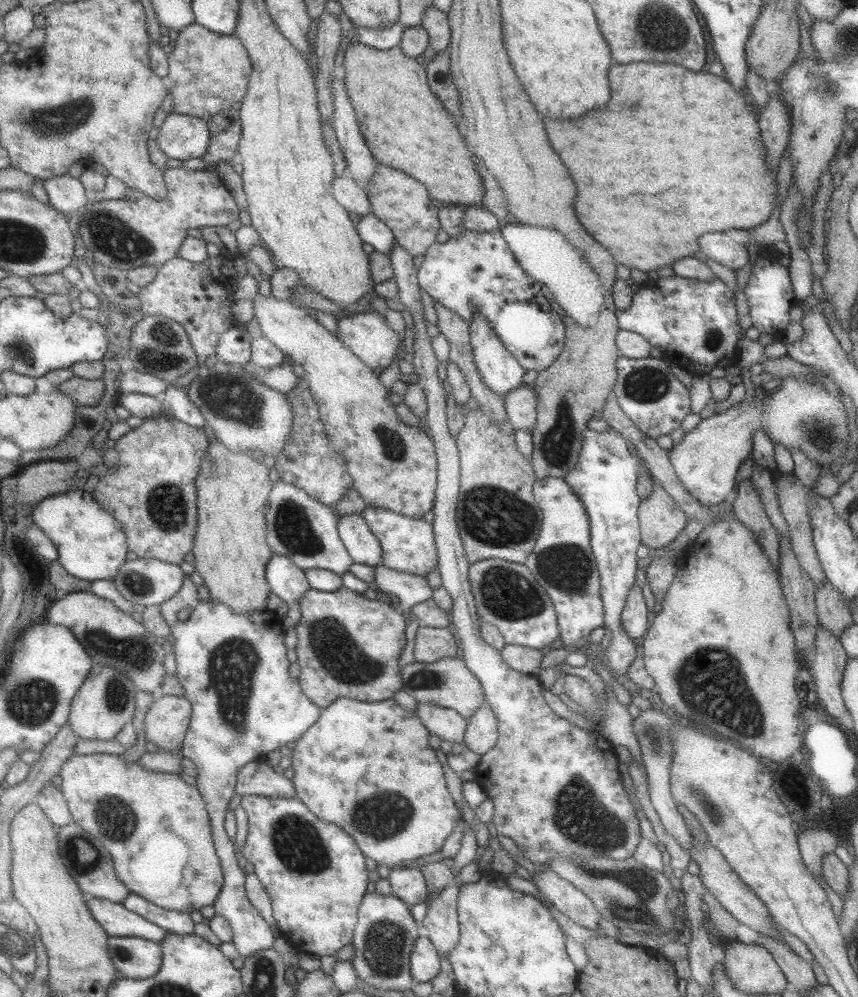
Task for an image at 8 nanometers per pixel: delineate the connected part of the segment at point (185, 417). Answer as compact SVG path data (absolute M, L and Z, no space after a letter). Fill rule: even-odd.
M169 385L160 397L160 401L163 408L172 410L175 422L185 422L190 426L206 429L206 419L189 397L187 386Z

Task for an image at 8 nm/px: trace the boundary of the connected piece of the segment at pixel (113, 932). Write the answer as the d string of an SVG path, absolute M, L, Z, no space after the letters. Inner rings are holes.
M89 896L86 906L92 913L94 920L102 926L109 936L145 938L160 944L168 933L139 914L124 908L122 903Z

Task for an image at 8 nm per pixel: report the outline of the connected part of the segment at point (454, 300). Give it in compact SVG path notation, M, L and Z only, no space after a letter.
M500 227L493 231L466 229L461 236L449 238L444 244L436 241L424 255L424 261L417 270L421 290L428 292L434 301L443 304L466 323L472 322L474 314L482 314L495 330L502 344L516 357L526 370L546 370L565 347L565 324L550 308L549 297L543 284L528 276L521 263L507 245Z

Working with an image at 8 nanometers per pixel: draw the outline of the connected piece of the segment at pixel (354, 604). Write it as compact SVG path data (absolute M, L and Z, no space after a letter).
M310 588L299 600L301 617L295 626L298 635L296 655L300 674L298 681L302 692L320 708L326 708L337 698L346 697L362 702L378 702L393 698L403 688L399 659L407 644L405 628L407 620L402 612L387 598L378 600L371 594L361 595L348 588L335 592L322 592Z

